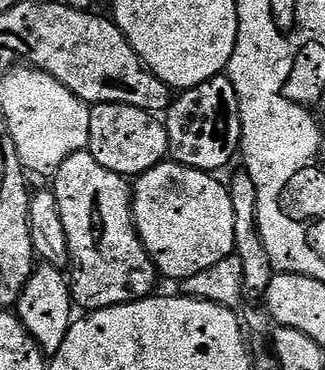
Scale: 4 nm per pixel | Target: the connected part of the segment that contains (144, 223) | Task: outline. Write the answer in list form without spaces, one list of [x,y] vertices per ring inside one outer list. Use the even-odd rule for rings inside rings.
[[[174,160],[158,162],[133,182],[133,209],[135,211],[135,228],[143,242],[147,254],[153,260],[156,271],[167,278],[182,280],[221,264],[221,260],[235,254],[234,212],[231,191],[226,185],[218,182],[214,173],[205,170],[194,170],[182,166]]]

